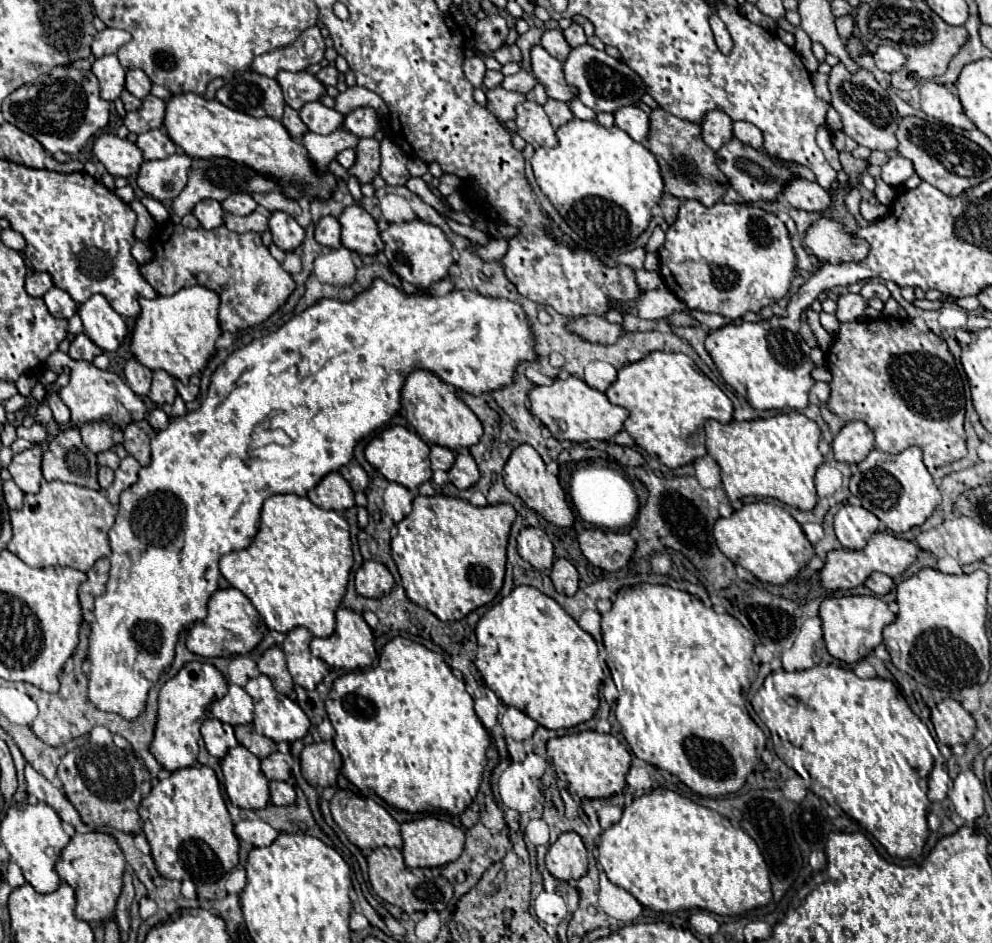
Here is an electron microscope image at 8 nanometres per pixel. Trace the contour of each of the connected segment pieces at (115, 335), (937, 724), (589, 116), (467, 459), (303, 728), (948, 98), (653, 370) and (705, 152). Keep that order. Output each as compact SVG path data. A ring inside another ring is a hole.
M92 295L78 307L84 335L102 351L116 351L126 337L126 323L102 295Z
M942 699L936 705L936 713L932 723L936 729L936 735L940 743L944 745L956 745L956 743L968 743L974 735L976 723L972 715L954 699Z
M572 99L568 105L570 105L570 109L572 109L574 117L578 117L578 119L586 119L586 121L592 121L592 119L594 119L594 115L596 115L592 109L588 109L586 105L582 105L578 99Z
M458 453L454 465L448 471L448 479L460 491L470 489L480 479L480 473L478 473L474 457L470 453Z
M266 675L246 683L246 693L254 701L254 727L272 741L296 741L308 733L310 721L296 701L276 693Z
M922 81L920 97L922 97L920 105L926 115L960 129L974 129L974 123L966 117L958 95L950 87L938 85L934 81Z
M652 351L636 363L618 371L618 379L606 391L606 397L630 411L624 429L632 439L666 467L682 467L706 455L704 421L732 421L732 401L714 385L698 365L684 353Z
M662 107L652 109L650 113L650 133L648 133L648 149L660 163L666 191L678 199L696 199L702 205L710 207L724 195L728 187L728 179L716 167L714 151L702 141L700 125L692 121L684 121Z

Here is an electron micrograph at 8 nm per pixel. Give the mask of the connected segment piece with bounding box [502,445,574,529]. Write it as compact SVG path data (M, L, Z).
M520 445L520 447L516 447L516 449L512 451L512 455L510 455L510 459L508 459L506 465L504 465L502 477L504 477L504 485L506 485L514 495L518 495L518 497L526 503L526 507L534 509L534 511L536 511L538 515L542 515L546 521L550 521L552 525L562 527L562 529L574 525L574 515L572 515L572 511L570 511L568 503L566 503L566 493L564 493L564 489L560 487L558 477L552 475L552 473L546 469L542 457L536 453L534 447L530 447L530 445Z

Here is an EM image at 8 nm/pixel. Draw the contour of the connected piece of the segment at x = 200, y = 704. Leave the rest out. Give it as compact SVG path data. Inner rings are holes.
M190 661L178 671L176 677L172 677L162 685L158 697L158 719L150 753L168 773L192 767L196 763L200 725L208 719L210 705L220 697L224 697L226 691L228 685L226 679L220 675L220 671L214 665L200 661Z

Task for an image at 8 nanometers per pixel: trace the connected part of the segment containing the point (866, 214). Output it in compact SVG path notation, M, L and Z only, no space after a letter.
M868 201L860 203L860 215L864 219L880 219L886 215L886 211L888 211L886 205L868 205Z

